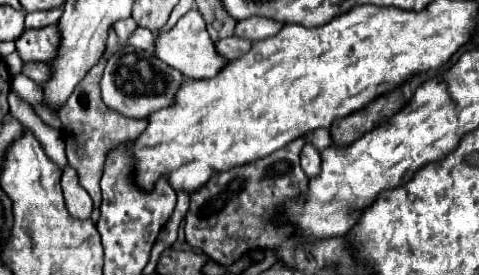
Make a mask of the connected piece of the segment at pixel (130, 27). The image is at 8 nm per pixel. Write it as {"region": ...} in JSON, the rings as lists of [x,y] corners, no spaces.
{"region":[[[127,18],[127,20],[119,20],[119,22],[115,22],[113,28],[115,28],[117,36],[121,36],[121,40],[123,40],[123,44],[125,44],[127,38],[129,38],[129,34],[137,28],[137,24],[135,24],[133,18]]]}

